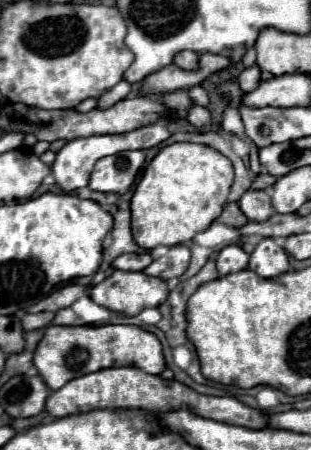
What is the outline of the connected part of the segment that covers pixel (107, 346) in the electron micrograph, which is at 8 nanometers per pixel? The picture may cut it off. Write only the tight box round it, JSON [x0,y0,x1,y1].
[34,325,164,391]

